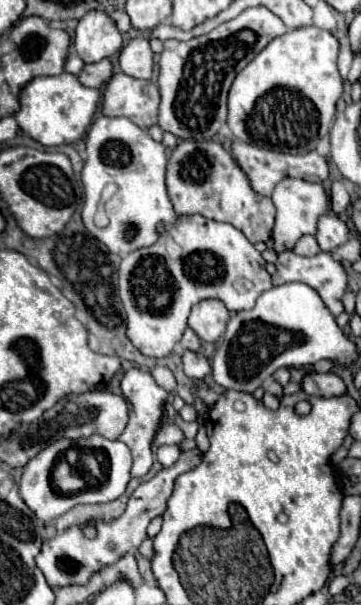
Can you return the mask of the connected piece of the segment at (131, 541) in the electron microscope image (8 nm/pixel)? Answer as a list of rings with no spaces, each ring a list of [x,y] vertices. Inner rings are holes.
[[[191,449],[191,451],[183,451],[179,461],[173,467],[161,469],[153,479],[143,481],[133,495],[129,497],[127,509],[121,517],[113,519],[113,521],[89,521],[95,529],[97,535],[93,539],[85,537],[83,533],[83,525],[73,525],[69,529],[65,529],[63,533],[51,537],[49,541],[43,541],[41,545],[41,553],[37,555],[37,567],[43,571],[47,583],[51,587],[69,587],[69,585],[85,585],[93,573],[101,571],[107,565],[117,563],[121,557],[125,557],[127,553],[135,553],[139,549],[139,545],[143,543],[143,539],[147,537],[147,527],[155,517],[161,517],[165,513],[167,507],[167,499],[173,493],[173,485],[175,479],[185,473],[191,471],[193,467],[197,467],[197,463],[201,463],[201,451],[199,449]]]

